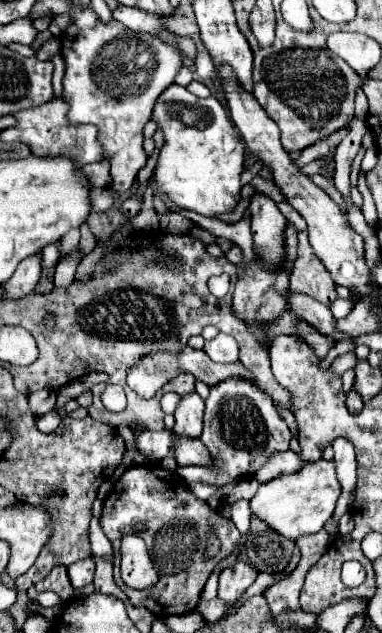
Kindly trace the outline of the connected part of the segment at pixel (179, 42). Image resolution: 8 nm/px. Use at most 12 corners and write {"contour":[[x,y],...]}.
{"contour":[[173,36],[173,44],[187,56],[195,58],[195,44],[189,38]]}

